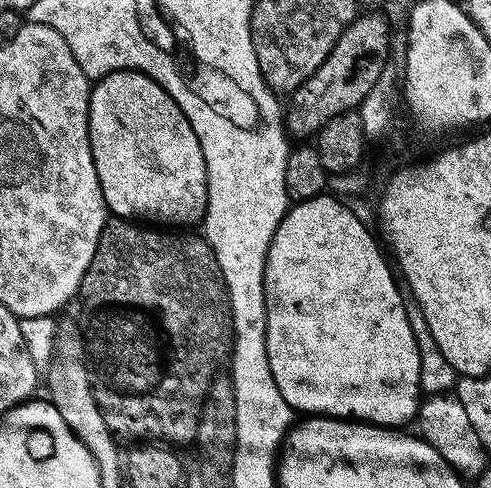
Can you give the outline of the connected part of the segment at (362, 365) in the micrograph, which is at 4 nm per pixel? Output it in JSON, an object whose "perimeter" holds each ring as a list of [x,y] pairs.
{"perimeter":[[[329,193],[316,195],[313,199],[302,203],[293,203],[275,229],[265,262],[267,365],[271,365],[271,377],[275,377],[275,385],[279,385],[279,393],[283,393],[283,401],[287,401],[287,405],[292,407],[294,412],[308,413],[313,417],[327,415],[350,421],[372,423],[378,427],[401,429],[404,428],[404,423],[412,424],[416,420],[417,409],[423,402],[423,392],[419,381],[419,345],[415,341],[415,333],[411,333],[411,321],[407,321],[405,295],[395,278],[394,268],[386,252],[384,250],[381,252],[377,248],[377,243],[373,240],[372,233],[365,228],[364,221],[345,203],[348,202]]]}

